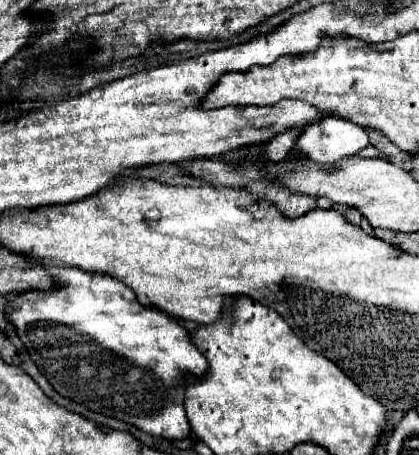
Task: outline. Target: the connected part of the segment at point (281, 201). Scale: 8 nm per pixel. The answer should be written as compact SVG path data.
M273 187L273 191L269 195L265 195L265 199L273 205L279 207L279 211L291 219L303 215L305 211L315 207L315 199L313 197L305 197L305 195L291 195L291 191L283 191L281 187Z

